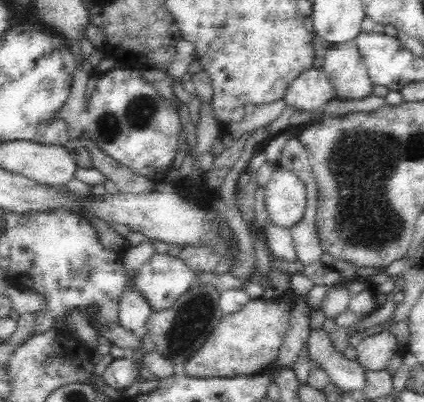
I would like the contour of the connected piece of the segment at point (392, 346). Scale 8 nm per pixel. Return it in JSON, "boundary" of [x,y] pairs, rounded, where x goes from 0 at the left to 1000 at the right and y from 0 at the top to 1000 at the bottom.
{"boundary":[[[917,821],[866,836],[840,861],[842,888],[837,900],[851,905],[863,923],[899,923],[910,918],[922,888],[943,878],[936,843]]]}

